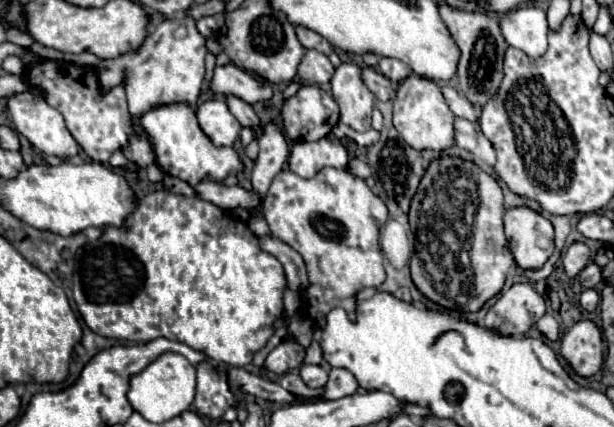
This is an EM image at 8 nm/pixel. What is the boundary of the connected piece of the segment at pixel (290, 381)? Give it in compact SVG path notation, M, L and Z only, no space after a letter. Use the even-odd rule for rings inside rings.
M287 372L281 376L279 384L289 390L289 392L295 392L295 394L305 394L307 398L309 397L319 397L323 393L323 388L311 389L299 376L299 372Z

